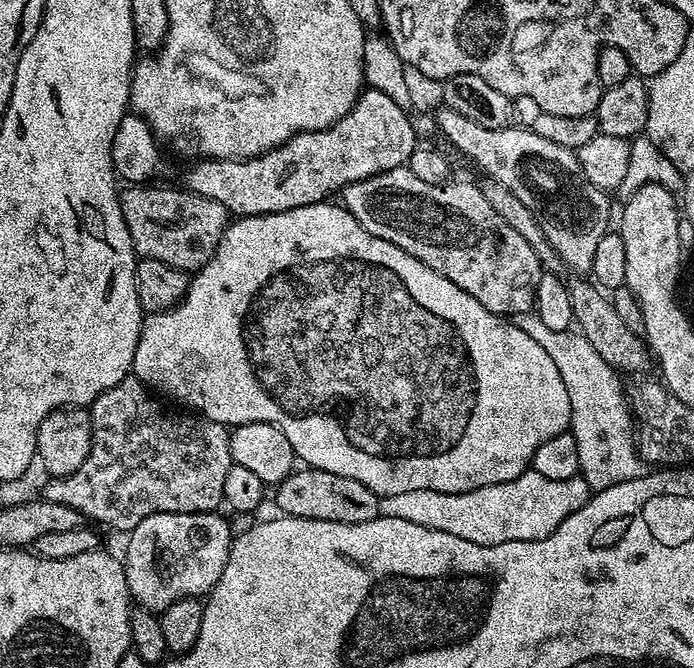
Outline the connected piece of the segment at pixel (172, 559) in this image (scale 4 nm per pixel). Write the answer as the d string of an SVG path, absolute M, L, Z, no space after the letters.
M219 511L150 514L150 518L142 518L142 522L138 522L138 526L134 526L131 532L127 533L128 545L124 548L122 563L126 574L126 586L139 607L159 614L166 610L166 606L174 606L174 602L182 598L207 597L226 570L234 539L234 531L232 532L231 526L220 515Z

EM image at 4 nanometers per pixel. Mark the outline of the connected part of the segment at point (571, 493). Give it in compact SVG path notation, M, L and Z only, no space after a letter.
M529 470L510 482L487 484L469 492L406 490L403 494L382 496L380 515L402 518L430 530L446 530L446 534L466 538L466 542L494 546L502 542L541 540L554 534L570 514L588 501L589 495L589 486L579 474L574 478L555 480L542 478L542 474Z

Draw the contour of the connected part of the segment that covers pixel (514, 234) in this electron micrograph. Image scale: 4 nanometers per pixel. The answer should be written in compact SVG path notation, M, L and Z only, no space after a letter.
M407 166L395 168L343 188L342 204L354 214L354 218L358 218L363 228L370 230L370 234L406 250L435 272L441 272L454 282L454 286L466 290L466 294L482 302L482 306L495 316L510 318L514 314L533 311L542 267L530 243L486 202L479 183L454 180L443 184L421 182Z

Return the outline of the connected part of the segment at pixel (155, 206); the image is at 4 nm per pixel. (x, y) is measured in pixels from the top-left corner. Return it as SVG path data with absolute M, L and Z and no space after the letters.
M128 186L120 192L120 209L122 218L126 218L126 226L130 230L132 245L136 248L137 257L145 260L166 262L166 266L174 266L189 274L195 273L218 250L218 242L224 229L230 223L230 213L218 202L210 198L202 198L197 192L189 192L183 187L148 188L152 186Z

